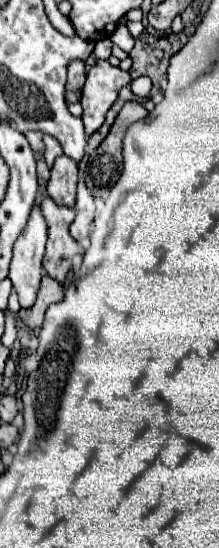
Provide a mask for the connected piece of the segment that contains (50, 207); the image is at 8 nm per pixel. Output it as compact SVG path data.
M47 196L41 202L41 210L49 224L49 240L43 266L51 278L63 282L67 272L71 270L71 258L83 252L81 246L69 234L69 224L75 218L75 208L59 206L53 202L51 196Z

